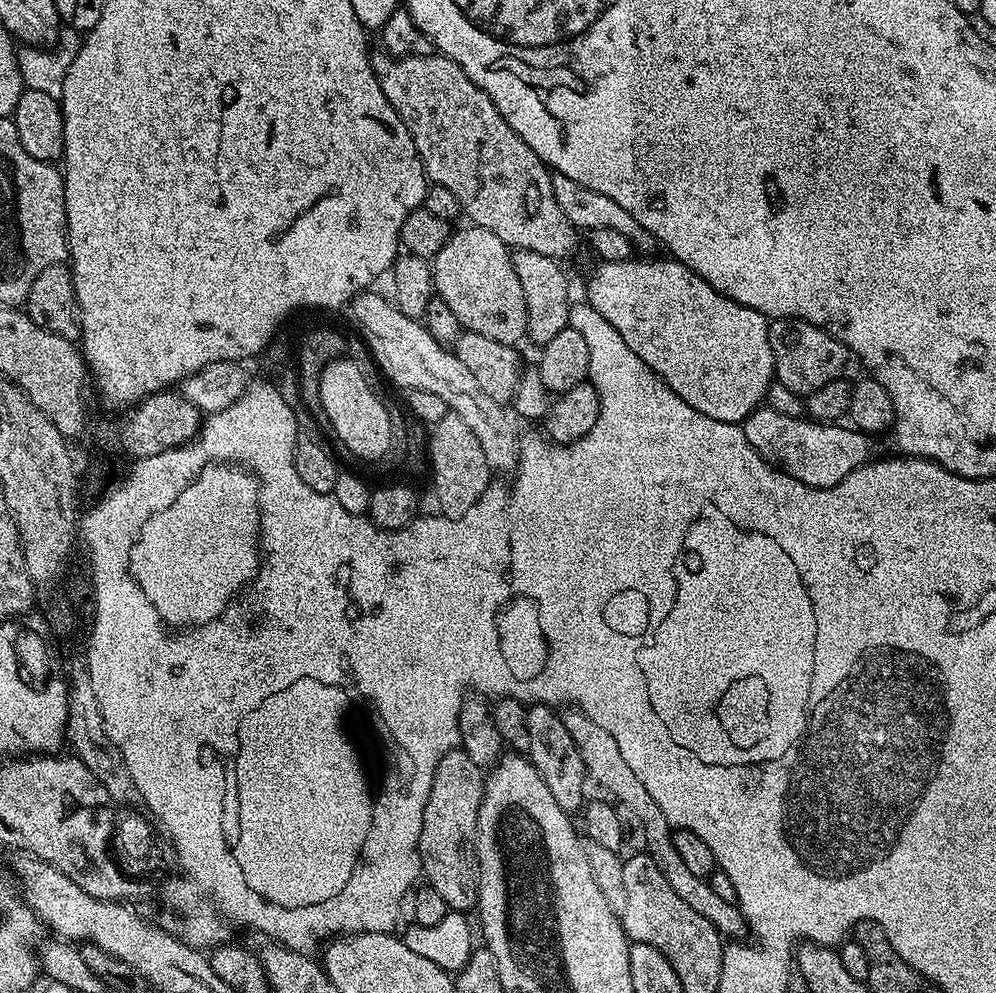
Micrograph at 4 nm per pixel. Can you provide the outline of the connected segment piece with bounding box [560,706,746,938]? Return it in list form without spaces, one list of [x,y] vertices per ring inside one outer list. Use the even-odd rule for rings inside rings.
[[[575,706],[565,707],[560,712],[560,717],[570,738],[574,738],[574,746],[578,746],[578,754],[582,754],[584,768],[588,771],[588,780],[591,783],[601,784],[609,792],[607,795],[617,805],[630,806],[630,810],[634,810],[634,815],[642,821],[642,830],[646,830],[644,852],[654,862],[654,866],[658,866],[658,870],[662,870],[662,875],[677,892],[678,898],[682,898],[682,902],[688,903],[690,910],[698,910],[698,914],[702,914],[702,918],[706,918],[706,922],[710,922],[710,926],[717,928],[721,937],[740,938],[740,935],[745,935],[746,921],[740,913],[739,907],[718,898],[708,885],[707,879],[695,876],[683,864],[682,858],[678,855],[678,849],[674,847],[672,825],[668,823],[666,814],[662,814],[661,808],[658,807],[659,803],[654,802],[654,798],[650,798],[646,786],[642,786],[642,782],[638,782],[638,774],[634,774],[634,770],[630,770],[630,765],[626,763],[626,758],[622,758],[622,750],[618,750],[618,742],[614,742],[614,737],[605,728],[598,726],[598,722],[594,722],[594,718],[590,718]]]

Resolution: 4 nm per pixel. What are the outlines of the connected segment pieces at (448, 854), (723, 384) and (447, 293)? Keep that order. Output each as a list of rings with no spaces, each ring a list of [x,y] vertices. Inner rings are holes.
[[[457,746],[438,762],[430,786],[430,798],[422,810],[420,866],[427,887],[438,890],[453,912],[471,913],[478,904],[476,871],[476,823],[484,797],[485,777],[482,769]],[[428,879],[428,880],[427,880]]]
[[[633,258],[609,264],[597,263],[595,265],[596,273],[588,280],[586,302],[590,306],[594,306],[594,310],[598,310],[598,314],[602,314],[602,318],[606,318],[606,322],[610,322],[610,326],[614,326],[614,330],[618,330],[622,342],[626,346],[630,346],[630,350],[634,354],[638,354],[638,358],[642,358],[642,362],[646,362],[646,366],[650,366],[650,370],[655,376],[662,377],[666,386],[670,386],[670,390],[674,390],[674,394],[678,394],[678,398],[682,398],[682,402],[686,402],[686,406],[694,406],[694,410],[698,410],[698,414],[706,414],[706,418],[718,418],[718,422],[743,425],[744,419],[765,403],[768,388],[774,382],[776,367],[774,366],[774,354],[770,350],[768,341],[769,321],[758,310],[754,310],[750,306],[742,306],[738,302],[726,298],[718,290],[714,290],[714,286],[710,286],[710,282],[706,282],[698,274],[694,274],[694,270],[690,270],[682,262],[671,258],[652,259],[656,258]]]
[[[468,226],[465,232],[453,231],[431,265],[435,295],[450,306],[461,329],[513,346],[525,339],[526,298],[522,298],[518,274],[514,274],[512,252],[498,234],[475,226]]]

